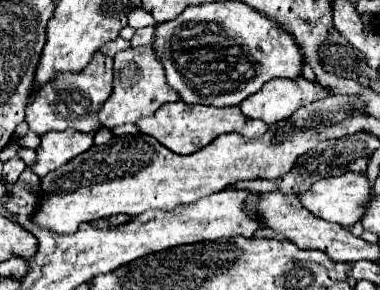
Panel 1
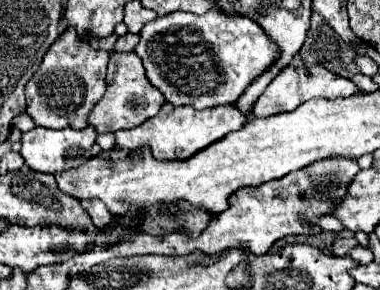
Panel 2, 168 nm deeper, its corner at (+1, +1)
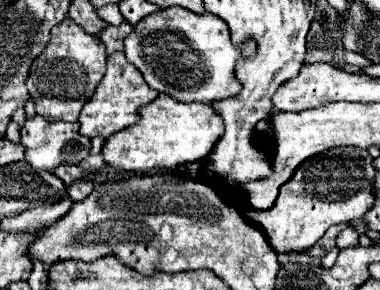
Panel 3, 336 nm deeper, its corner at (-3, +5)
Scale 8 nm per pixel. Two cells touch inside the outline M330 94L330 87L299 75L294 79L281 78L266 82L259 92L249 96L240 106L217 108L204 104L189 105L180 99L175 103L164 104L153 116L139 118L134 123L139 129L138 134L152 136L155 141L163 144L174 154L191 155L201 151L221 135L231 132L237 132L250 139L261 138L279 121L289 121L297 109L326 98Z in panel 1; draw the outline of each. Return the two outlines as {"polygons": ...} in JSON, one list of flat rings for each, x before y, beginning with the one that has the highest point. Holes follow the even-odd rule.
{"polygons":[[[299,75,294,79,281,78,266,82,259,92,241,102,240,107,245,117,259,119,259,121,266,122,270,128,273,128,279,121,289,121,297,109,326,98,330,94,330,87,325,87,325,85,319,84,316,80,311,81]],[[181,99,175,103,164,104,153,116,139,118,134,123,139,129,138,134,152,136,159,144,180,155,191,155,201,151,213,140,227,133,237,132,246,138,257,139,270,129,266,122,245,117,240,106,217,108,204,104,189,105]]]}

